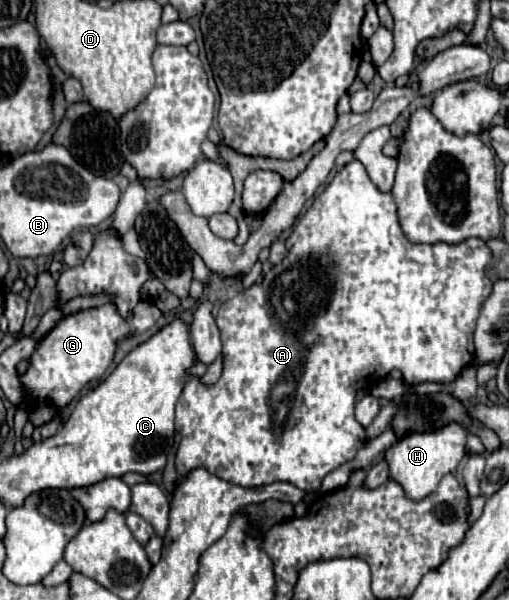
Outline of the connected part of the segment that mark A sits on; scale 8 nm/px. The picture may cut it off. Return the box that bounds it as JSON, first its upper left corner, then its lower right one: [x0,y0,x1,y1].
[175,161,493,489]

